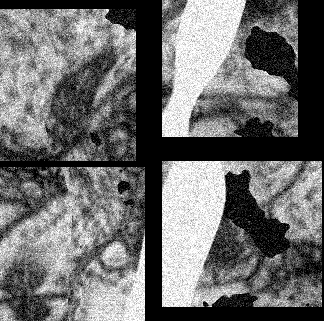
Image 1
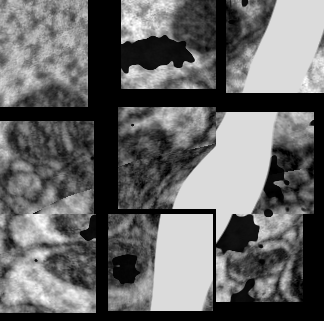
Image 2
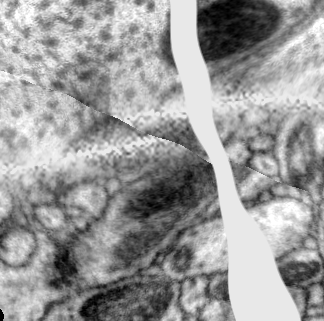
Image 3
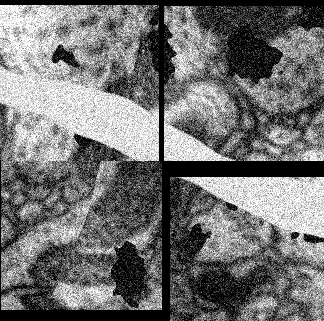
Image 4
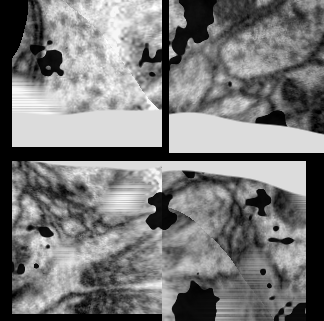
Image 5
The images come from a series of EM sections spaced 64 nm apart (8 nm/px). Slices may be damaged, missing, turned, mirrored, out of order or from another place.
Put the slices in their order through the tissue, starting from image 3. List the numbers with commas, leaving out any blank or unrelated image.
3, 2, 5, 4, 1

